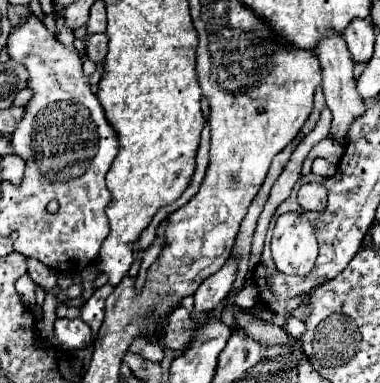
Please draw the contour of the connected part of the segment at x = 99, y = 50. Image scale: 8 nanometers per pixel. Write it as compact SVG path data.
M102 32L102 34L94 34L94 36L90 36L90 40L88 40L88 60L92 60L94 64L96 62L100 62L100 60L104 60L106 58L106 50L108 50L108 38L106 38L106 32Z

